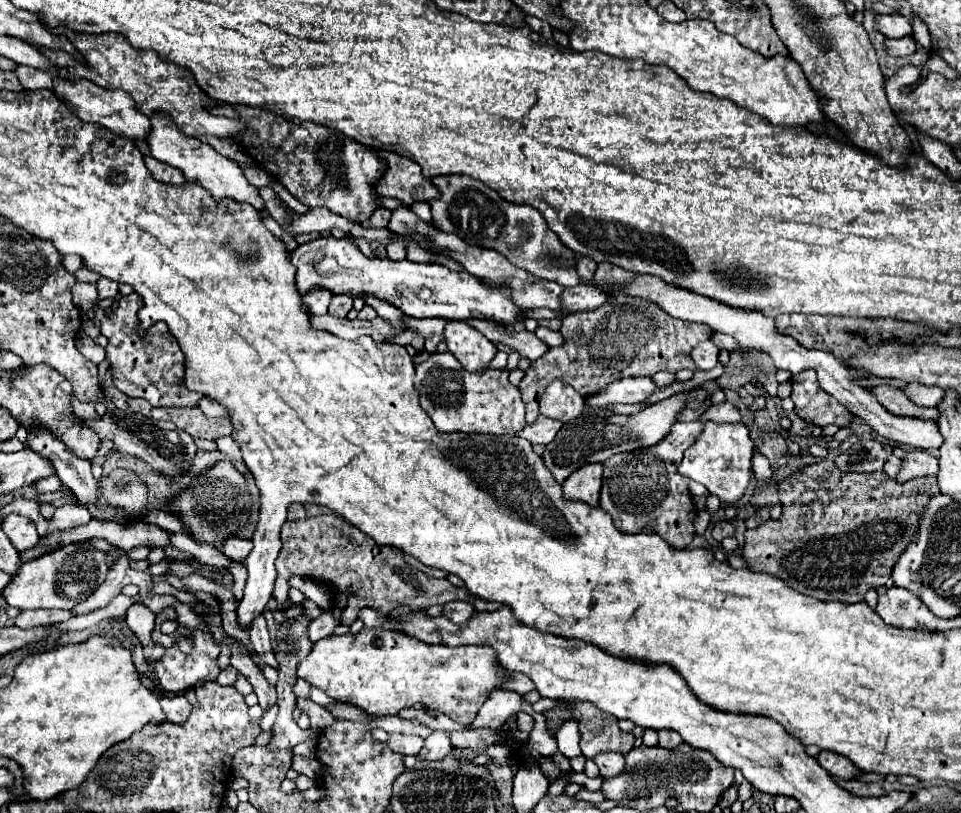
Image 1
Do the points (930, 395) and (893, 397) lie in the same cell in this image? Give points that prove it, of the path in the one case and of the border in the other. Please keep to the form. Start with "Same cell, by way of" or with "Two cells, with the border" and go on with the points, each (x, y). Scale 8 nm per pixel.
Two cells, with the border (901, 386), (904, 394), (913, 403), (916, 403), (916, 406), (924, 408), (938, 407)

